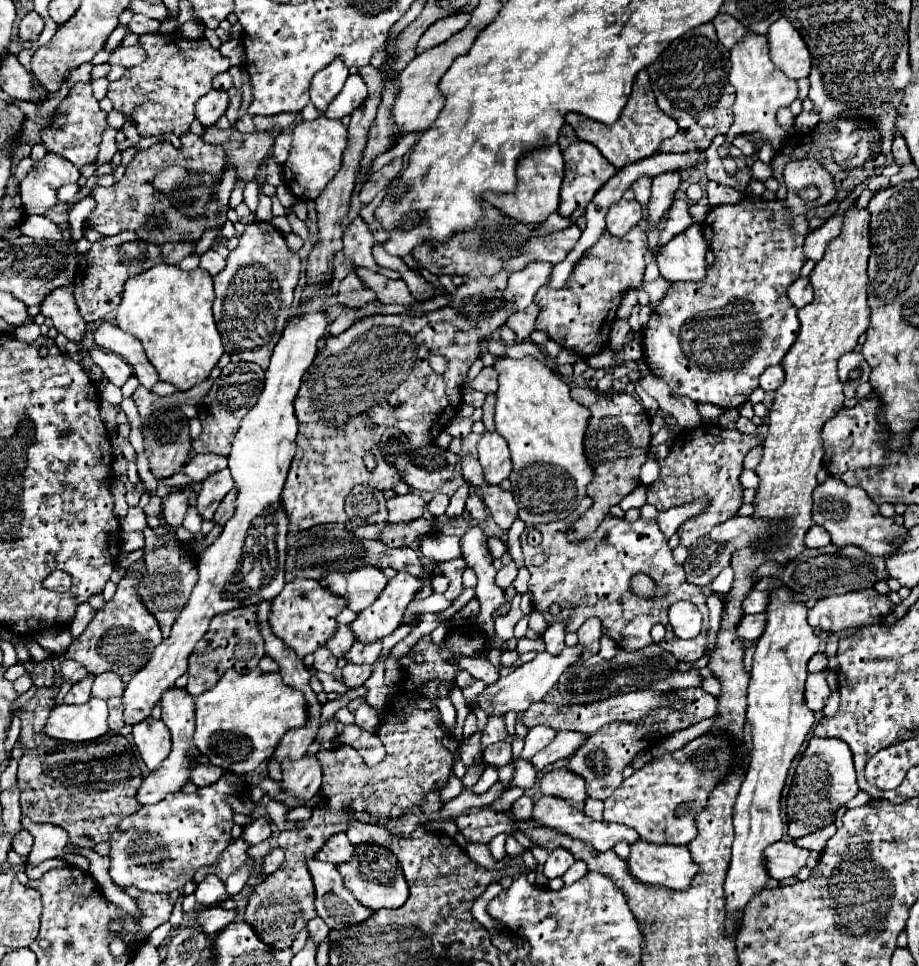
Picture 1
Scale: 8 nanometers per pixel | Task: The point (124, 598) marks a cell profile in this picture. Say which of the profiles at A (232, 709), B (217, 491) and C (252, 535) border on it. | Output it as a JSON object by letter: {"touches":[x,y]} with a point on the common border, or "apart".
{"A":"apart","B":"apart","C":{"touches":[149,658]}}

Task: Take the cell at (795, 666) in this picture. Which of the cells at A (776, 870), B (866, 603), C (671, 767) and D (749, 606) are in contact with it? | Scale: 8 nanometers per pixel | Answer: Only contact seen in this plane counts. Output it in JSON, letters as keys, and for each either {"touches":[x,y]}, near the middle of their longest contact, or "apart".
{"A":{"touches":[765,856]},"B":{"touches":[806,617]},"C":{"touches":[751,744]},"D":{"touches":[767,602]}}

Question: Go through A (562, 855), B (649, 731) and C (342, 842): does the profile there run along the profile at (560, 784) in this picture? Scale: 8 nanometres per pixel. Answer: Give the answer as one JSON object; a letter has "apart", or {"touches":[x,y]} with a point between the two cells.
{"A":"apart","B":{"touches":[581,777]},"C":"apart"}

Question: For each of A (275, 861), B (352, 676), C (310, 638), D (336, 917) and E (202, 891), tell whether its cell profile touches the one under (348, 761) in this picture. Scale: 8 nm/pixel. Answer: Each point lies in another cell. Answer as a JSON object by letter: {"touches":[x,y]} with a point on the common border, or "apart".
{"A":{"touches":[281,864]},"B":"apart","C":"apart","D":{"touches":[313,884]},"E":"apart"}

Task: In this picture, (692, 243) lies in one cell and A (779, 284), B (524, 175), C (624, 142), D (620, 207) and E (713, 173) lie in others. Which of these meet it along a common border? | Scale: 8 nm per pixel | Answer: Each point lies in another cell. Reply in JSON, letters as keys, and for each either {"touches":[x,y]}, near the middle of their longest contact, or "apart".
{"A":{"touches":[693,281]},"B":"apart","C":"apart","D":"apart","E":"apart"}

